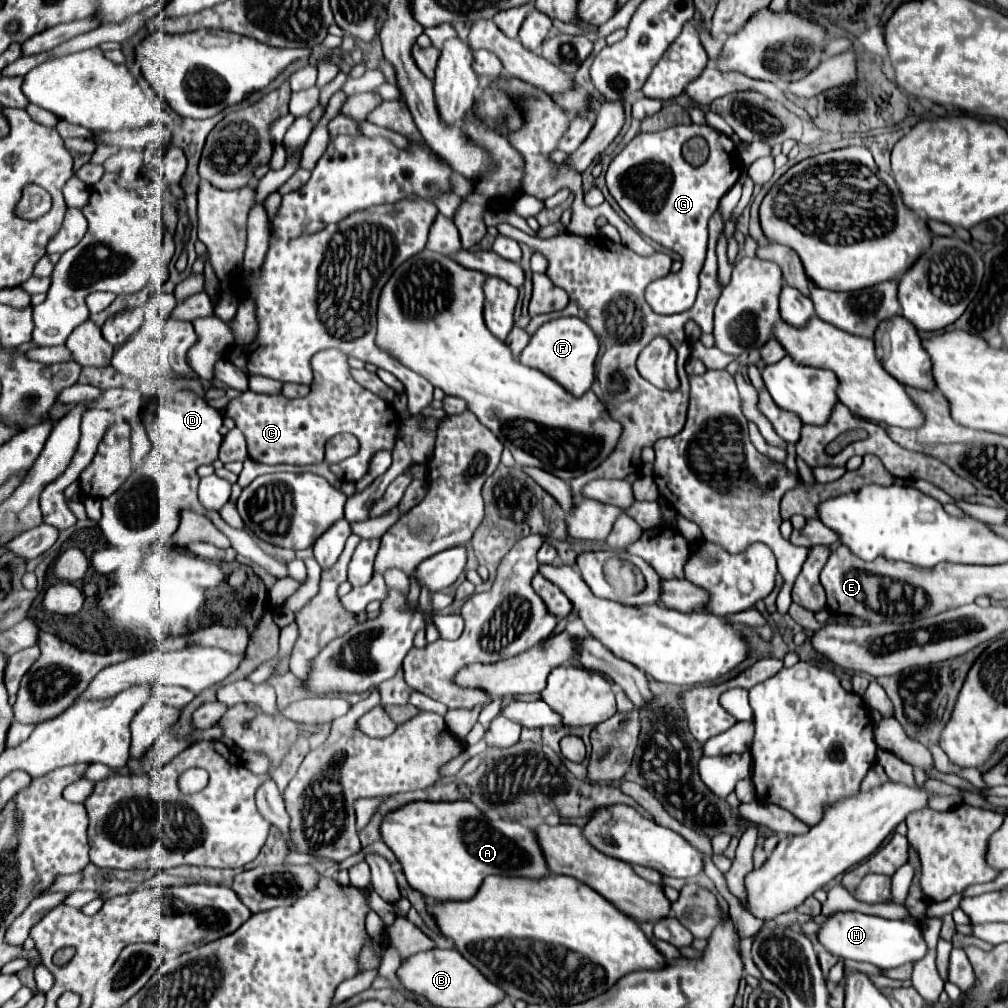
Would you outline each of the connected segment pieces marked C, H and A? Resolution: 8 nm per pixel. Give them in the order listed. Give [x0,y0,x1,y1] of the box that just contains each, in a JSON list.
[[223,349,401,483],[819,911,927,969],[381,801,549,903]]

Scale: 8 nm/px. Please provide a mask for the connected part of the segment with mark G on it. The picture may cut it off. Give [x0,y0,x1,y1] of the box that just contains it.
[607,125,741,315]

